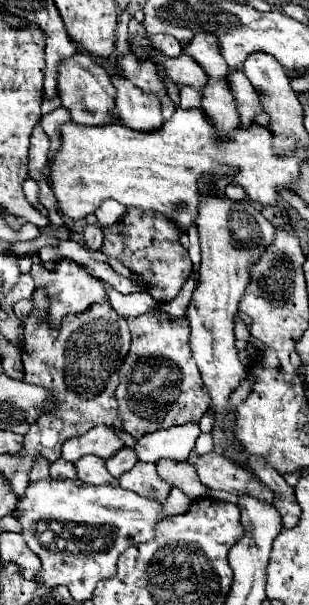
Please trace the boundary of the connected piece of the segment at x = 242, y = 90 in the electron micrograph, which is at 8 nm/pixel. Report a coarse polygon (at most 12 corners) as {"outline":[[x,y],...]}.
{"outline":[[243,72],[229,74],[229,86],[247,128],[261,112],[261,98]]}

